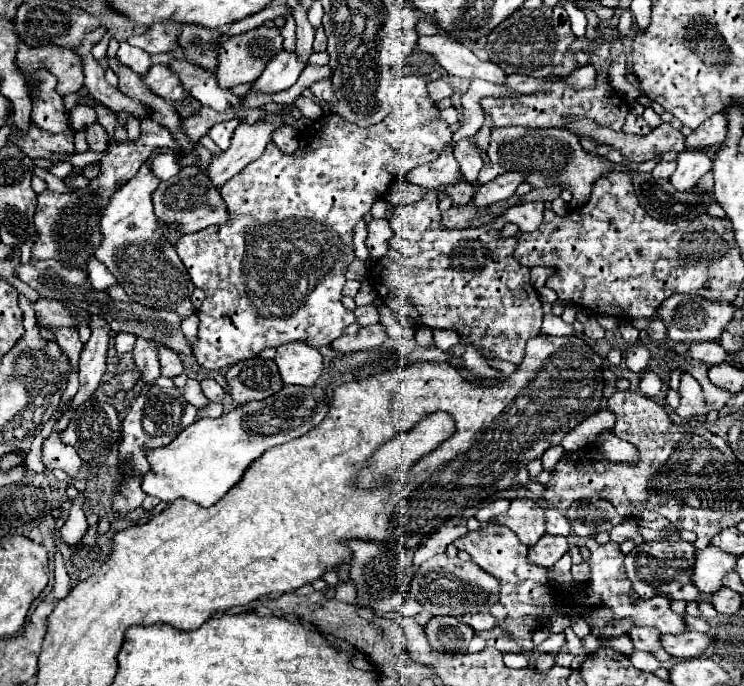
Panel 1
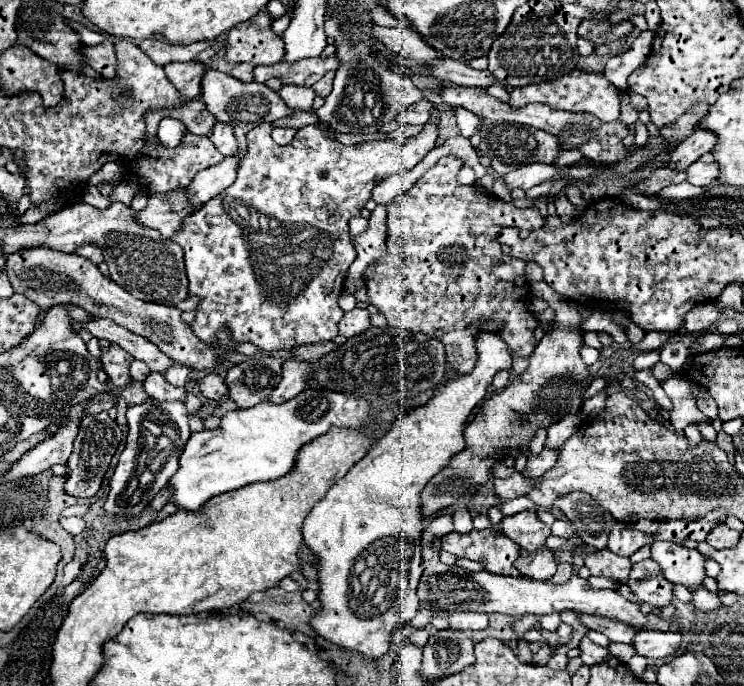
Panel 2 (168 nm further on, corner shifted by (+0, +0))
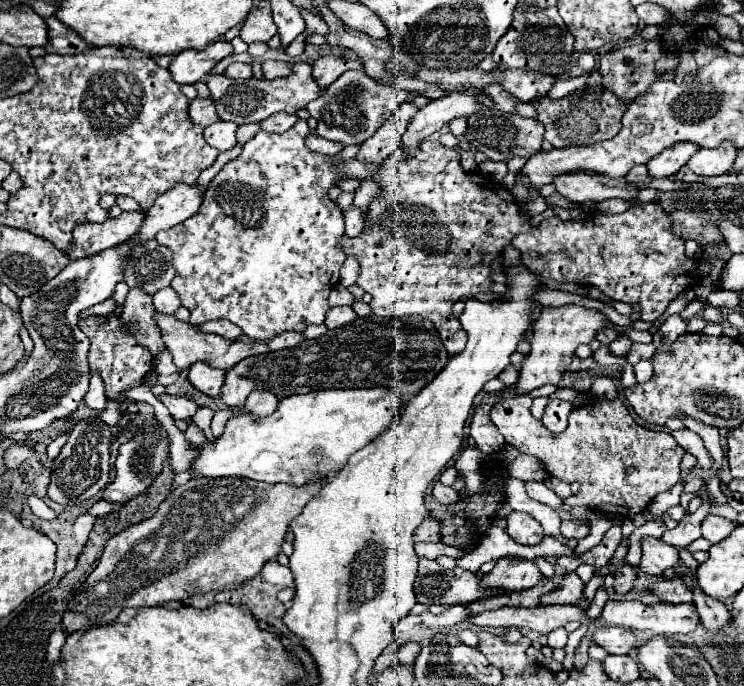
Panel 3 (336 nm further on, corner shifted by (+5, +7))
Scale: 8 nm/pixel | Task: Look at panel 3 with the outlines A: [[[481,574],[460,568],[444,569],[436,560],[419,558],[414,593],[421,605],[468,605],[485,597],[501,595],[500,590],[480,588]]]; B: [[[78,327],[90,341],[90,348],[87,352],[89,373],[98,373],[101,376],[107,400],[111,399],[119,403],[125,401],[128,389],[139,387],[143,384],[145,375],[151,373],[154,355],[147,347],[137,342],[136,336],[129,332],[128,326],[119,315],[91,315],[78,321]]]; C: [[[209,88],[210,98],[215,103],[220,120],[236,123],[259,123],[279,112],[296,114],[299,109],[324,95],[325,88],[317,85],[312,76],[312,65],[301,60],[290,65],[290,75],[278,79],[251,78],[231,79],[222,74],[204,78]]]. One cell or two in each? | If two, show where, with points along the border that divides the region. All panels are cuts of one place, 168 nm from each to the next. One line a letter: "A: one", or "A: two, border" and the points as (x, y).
A: one
B: one
C: one

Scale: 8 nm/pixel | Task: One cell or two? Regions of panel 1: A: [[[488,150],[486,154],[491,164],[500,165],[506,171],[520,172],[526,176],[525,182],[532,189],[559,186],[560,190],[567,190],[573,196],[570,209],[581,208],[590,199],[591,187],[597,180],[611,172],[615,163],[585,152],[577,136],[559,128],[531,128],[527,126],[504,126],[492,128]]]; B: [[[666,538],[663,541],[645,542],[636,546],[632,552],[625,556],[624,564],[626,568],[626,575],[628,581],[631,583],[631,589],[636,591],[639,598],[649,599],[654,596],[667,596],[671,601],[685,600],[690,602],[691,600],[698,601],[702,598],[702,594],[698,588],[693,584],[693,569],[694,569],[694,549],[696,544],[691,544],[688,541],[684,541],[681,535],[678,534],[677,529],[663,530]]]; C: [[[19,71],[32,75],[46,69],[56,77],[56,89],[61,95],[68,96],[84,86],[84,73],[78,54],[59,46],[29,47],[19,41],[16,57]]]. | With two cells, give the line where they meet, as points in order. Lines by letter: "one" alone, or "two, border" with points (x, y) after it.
A: one
B: one
C: one

